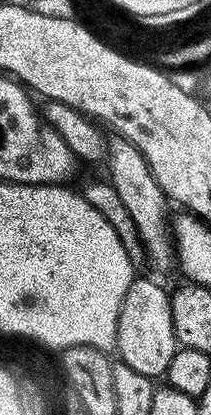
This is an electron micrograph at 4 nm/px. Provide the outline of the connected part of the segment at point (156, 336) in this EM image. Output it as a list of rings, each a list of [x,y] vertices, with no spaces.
[[[137,276],[130,283],[118,311],[114,349],[120,352],[119,360],[124,361],[126,367],[134,367],[134,371],[139,371],[141,375],[159,379],[167,374],[170,359],[174,359],[177,348],[174,323],[170,319],[169,290],[164,290],[148,277]]]

